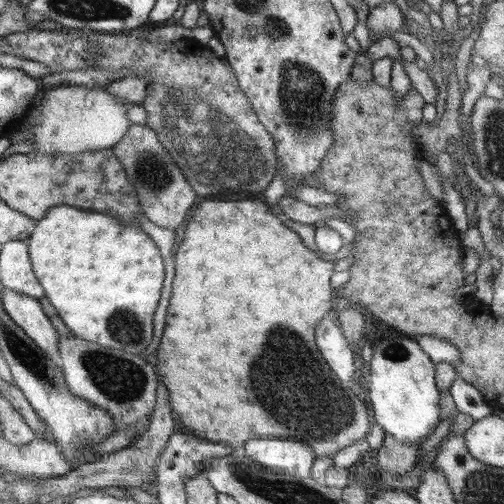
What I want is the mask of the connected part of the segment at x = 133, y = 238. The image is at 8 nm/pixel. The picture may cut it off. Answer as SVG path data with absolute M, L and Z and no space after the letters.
M56 206L38 221L26 240L36 276L48 290L48 300L58 310L58 316L76 337L96 342L100 346L128 351L143 356L152 342L152 318L162 296L164 262L155 240L144 234L141 227L120 224L116 218L79 207Z

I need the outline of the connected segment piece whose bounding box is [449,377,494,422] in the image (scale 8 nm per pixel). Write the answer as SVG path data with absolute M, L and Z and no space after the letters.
M458 377L449 388L458 412L464 413L474 421L494 415L494 408L487 398L472 384Z

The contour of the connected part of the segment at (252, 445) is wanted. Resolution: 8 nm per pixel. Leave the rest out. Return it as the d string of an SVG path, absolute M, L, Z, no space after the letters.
M254 438L246 442L240 452L273 472L300 478L310 476L314 462L312 446L292 438Z

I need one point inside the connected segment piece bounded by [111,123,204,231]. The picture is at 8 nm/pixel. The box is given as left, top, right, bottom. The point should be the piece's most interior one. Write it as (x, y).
(166, 197)

